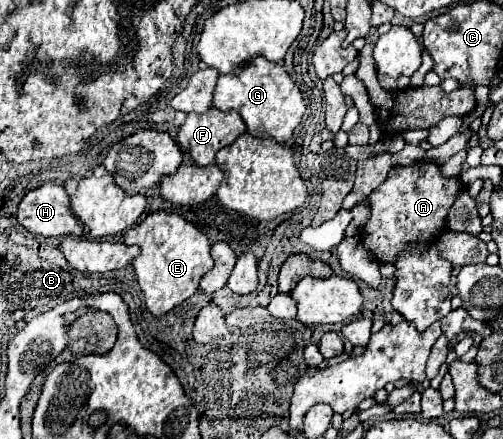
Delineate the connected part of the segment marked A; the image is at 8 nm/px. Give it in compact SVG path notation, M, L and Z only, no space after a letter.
M417 161L407 167L393 167L387 181L371 193L371 217L363 227L363 245L373 251L381 263L393 263L403 245L415 241L433 243L445 229L445 217L463 183L457 177L443 177L437 163Z

